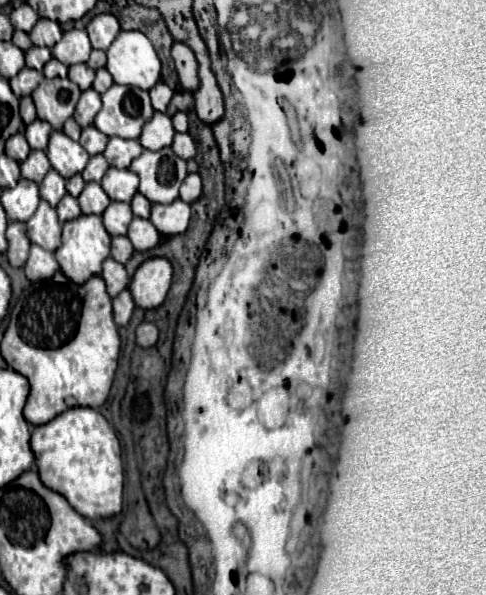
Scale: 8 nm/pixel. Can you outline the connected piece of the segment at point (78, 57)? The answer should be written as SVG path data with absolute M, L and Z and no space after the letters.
M69 30L63 34L63 38L53 46L51 54L67 64L67 66L73 66L73 64L79 64L79 62L87 62L89 54L91 54L91 44L89 44L89 38L87 38L87 32L85 30Z

